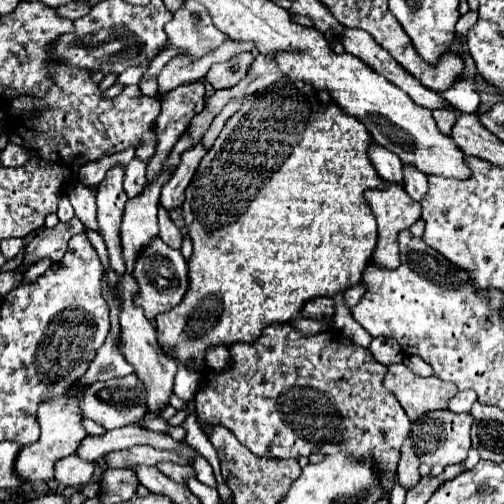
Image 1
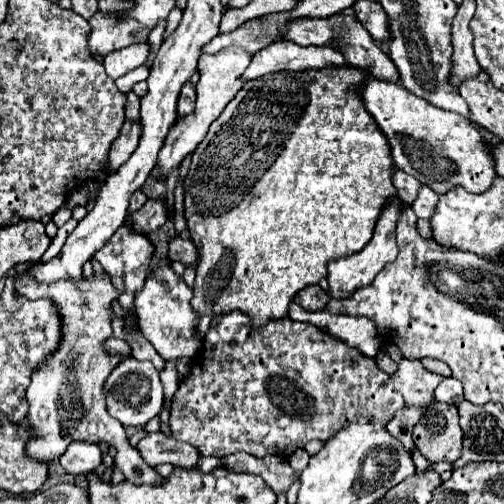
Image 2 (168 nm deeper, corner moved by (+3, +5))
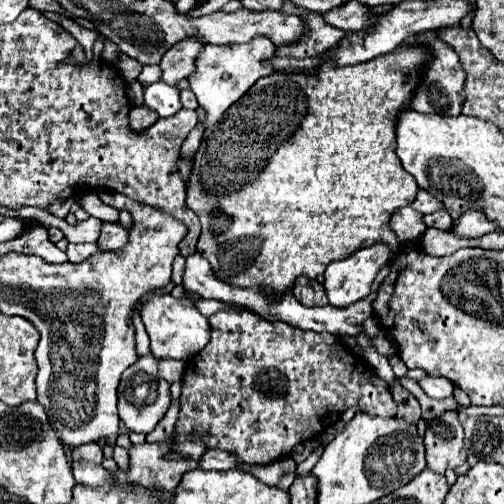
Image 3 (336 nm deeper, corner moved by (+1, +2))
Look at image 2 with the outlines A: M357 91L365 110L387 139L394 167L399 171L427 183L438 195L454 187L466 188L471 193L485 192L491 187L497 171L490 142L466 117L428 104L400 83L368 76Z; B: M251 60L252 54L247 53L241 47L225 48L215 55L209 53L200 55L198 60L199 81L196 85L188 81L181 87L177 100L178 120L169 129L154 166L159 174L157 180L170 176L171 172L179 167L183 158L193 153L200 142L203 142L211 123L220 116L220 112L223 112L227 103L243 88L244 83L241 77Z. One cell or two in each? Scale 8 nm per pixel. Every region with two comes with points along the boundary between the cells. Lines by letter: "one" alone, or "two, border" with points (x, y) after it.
A: one
B: two, border (195, 85), (194, 108), (183, 117), (178, 118)

